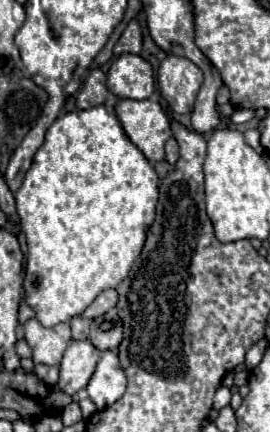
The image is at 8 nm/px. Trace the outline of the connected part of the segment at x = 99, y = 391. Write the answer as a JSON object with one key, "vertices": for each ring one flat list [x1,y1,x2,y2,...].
{"vertices":[[114,351,102,353,98,367,96,367,86,391,98,409,110,407,112,403,116,403,124,395,126,375,124,375,118,355]]}

